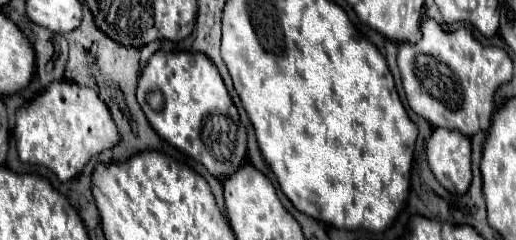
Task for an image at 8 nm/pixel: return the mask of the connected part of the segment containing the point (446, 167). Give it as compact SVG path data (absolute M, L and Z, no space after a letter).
M435 128L427 142L427 162L437 182L463 194L471 184L471 142L457 130Z

